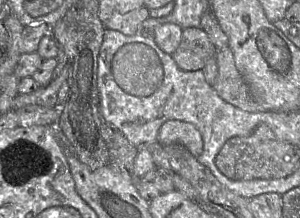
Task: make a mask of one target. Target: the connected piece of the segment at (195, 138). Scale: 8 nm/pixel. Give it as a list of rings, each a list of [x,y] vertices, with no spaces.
[[[180,120],[164,122],[159,129],[157,142],[162,146],[180,144],[196,158],[203,151],[203,139],[198,129],[192,123]]]

